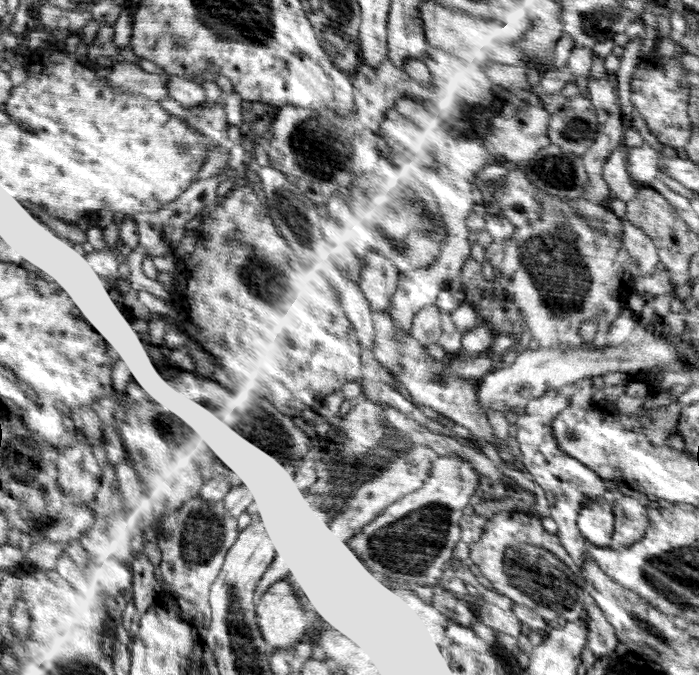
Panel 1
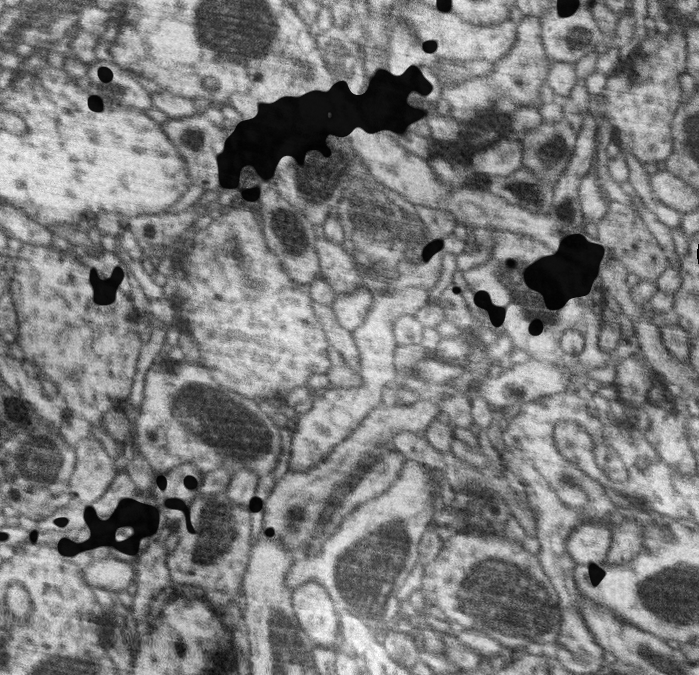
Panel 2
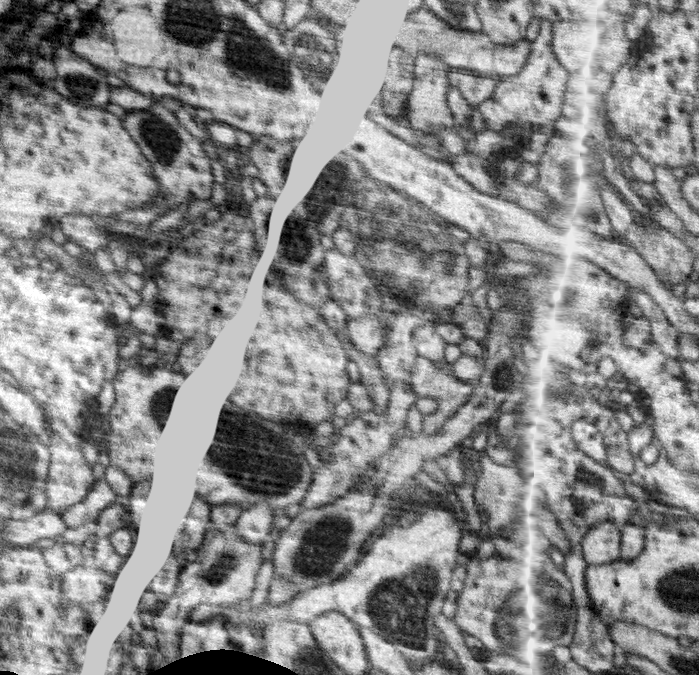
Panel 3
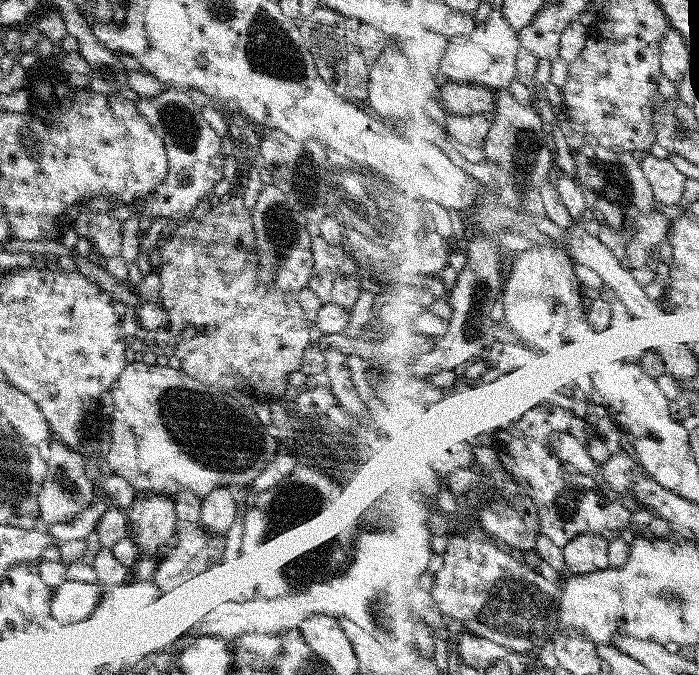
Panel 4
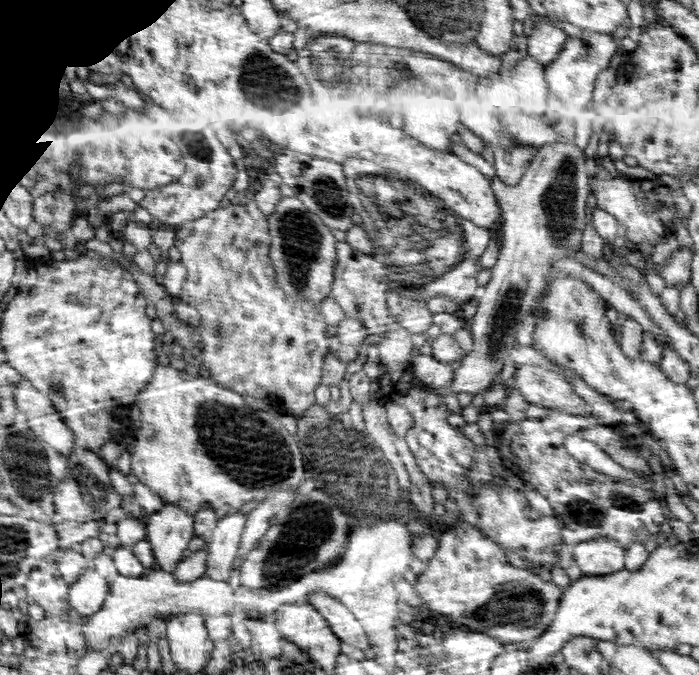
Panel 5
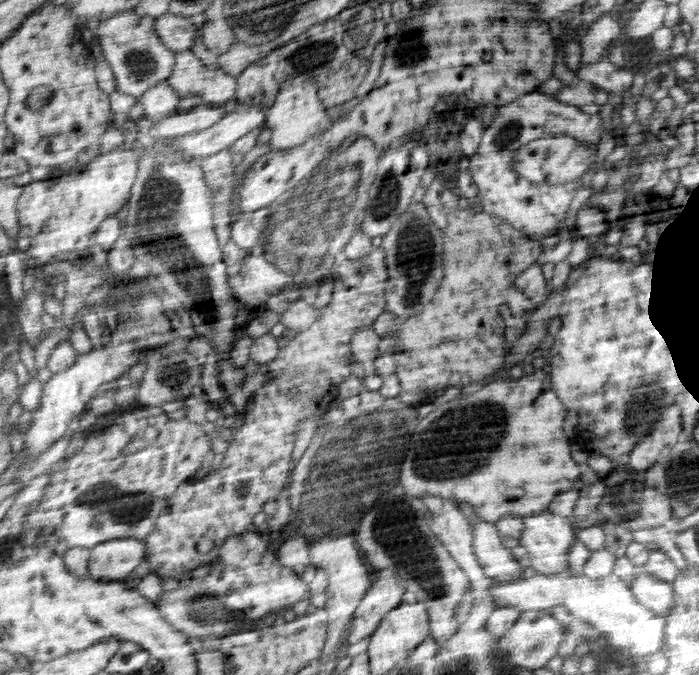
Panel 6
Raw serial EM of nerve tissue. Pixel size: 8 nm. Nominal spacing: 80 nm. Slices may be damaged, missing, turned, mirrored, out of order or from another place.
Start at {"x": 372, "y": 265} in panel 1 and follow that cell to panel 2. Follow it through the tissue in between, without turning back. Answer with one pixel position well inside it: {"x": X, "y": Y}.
{"x": 350, "y": 310}

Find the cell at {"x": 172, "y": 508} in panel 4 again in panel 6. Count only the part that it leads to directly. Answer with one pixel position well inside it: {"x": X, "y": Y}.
{"x": 546, "y": 535}

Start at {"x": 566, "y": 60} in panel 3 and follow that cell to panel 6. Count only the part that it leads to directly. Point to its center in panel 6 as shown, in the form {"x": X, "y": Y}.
{"x": 176, "y": 33}

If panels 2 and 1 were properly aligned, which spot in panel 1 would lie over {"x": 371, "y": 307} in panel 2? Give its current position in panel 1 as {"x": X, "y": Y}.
{"x": 395, "y": 296}

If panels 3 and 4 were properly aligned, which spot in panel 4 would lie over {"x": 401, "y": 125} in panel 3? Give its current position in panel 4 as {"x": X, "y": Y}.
{"x": 366, "y": 98}

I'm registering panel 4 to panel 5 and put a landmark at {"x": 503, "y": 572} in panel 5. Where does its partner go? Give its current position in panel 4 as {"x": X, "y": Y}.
{"x": 501, "y": 575}

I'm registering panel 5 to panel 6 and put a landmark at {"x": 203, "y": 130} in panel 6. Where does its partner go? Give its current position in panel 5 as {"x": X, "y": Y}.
{"x": 525, "y": 138}

